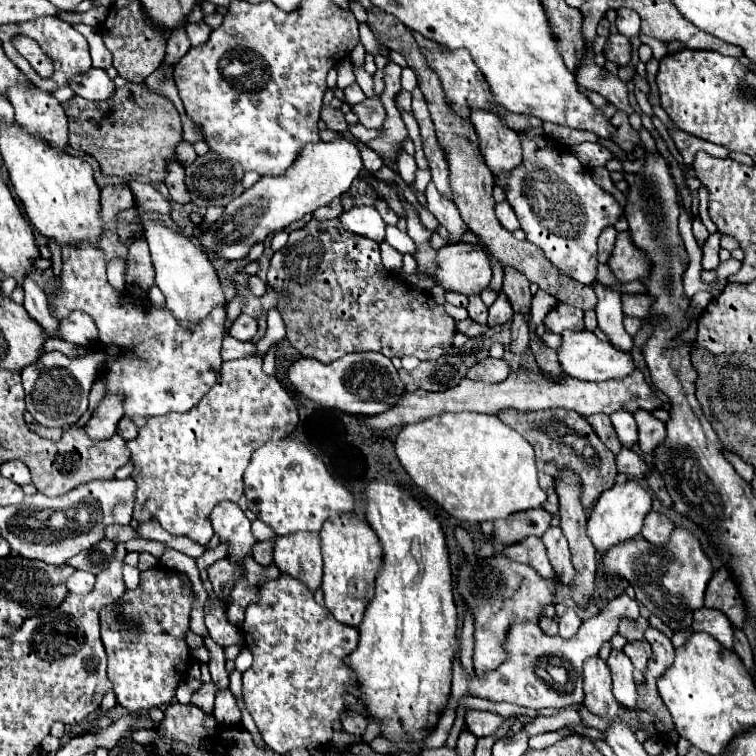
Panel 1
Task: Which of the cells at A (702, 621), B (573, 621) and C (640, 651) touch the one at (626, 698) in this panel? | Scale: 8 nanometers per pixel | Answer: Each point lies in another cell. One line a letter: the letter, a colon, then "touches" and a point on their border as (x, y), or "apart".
A: apart
B: apart
C: touches (631, 663)

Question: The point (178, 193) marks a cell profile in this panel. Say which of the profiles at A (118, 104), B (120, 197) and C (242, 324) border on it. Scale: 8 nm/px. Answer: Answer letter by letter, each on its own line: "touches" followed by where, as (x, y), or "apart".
A: touches (166, 167)
B: apart
C: apart

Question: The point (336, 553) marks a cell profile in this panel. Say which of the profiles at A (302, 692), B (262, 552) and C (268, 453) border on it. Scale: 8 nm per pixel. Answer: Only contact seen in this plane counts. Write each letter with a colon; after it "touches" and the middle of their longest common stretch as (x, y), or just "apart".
A: touches (338, 619)
B: apart
C: touches (333, 520)

